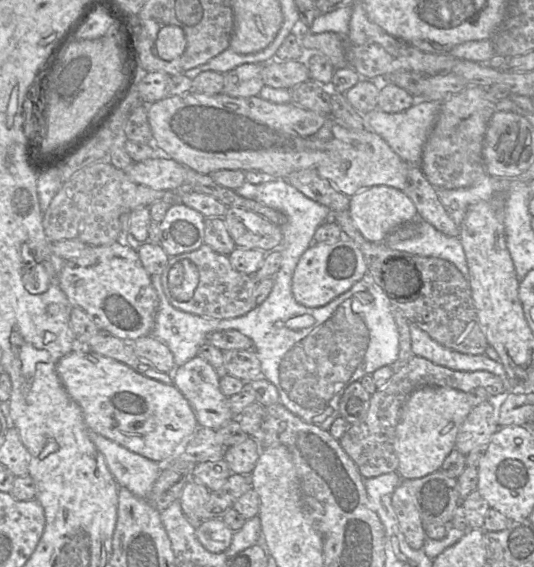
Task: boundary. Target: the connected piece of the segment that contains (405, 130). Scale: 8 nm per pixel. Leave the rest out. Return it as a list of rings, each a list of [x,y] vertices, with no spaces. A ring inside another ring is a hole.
[[[416,99],[409,109],[398,113],[387,113],[376,108],[370,113],[370,124],[373,132],[381,136],[402,160],[420,167],[423,148],[439,113],[441,102]]]

